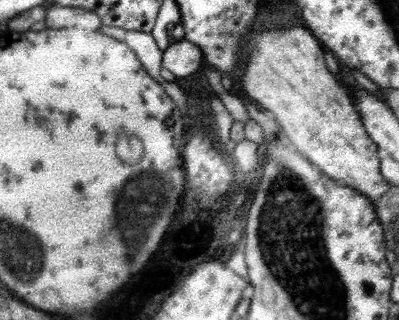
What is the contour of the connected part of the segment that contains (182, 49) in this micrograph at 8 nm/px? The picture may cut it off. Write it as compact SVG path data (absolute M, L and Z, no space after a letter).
M173 40L162 54L162 66L177 78L189 76L202 66L204 56L200 48L188 40Z

